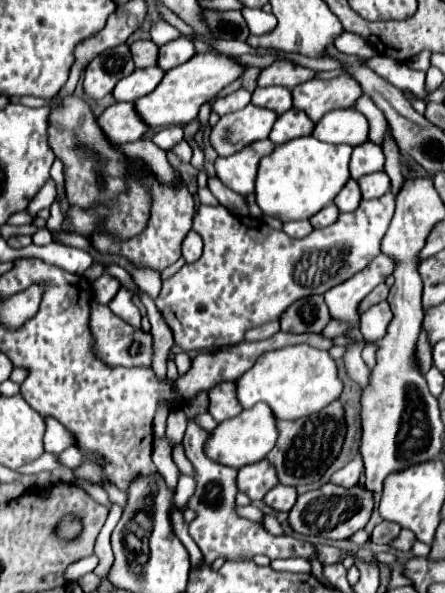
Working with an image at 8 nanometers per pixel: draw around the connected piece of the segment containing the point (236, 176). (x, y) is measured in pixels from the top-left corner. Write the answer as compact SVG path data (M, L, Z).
M256 140L244 150L228 156L228 158L218 158L216 160L216 176L222 180L224 186L232 188L240 196L246 196L254 190L254 180L256 180L256 168L258 162L274 150L272 140Z

